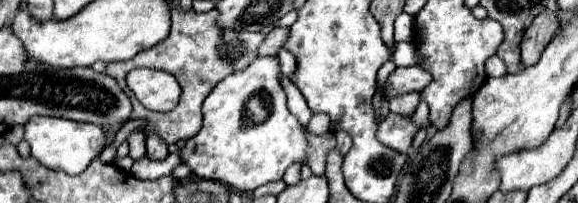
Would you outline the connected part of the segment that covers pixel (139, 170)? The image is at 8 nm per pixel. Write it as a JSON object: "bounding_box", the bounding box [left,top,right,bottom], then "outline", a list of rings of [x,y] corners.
{"bounding_box":[131,151,183,181],"outline":[[[181,151],[177,153],[171,153],[167,159],[163,161],[151,161],[149,157],[133,163],[131,167],[131,175],[135,179],[145,179],[145,181],[153,181],[153,179],[161,179],[161,177],[167,177],[173,173],[173,169],[177,165],[181,165],[183,159],[181,159]]]}

